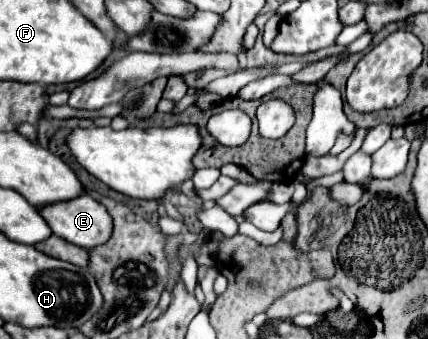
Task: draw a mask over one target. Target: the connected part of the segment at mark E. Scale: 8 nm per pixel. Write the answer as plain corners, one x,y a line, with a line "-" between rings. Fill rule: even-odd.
90,195
78,197
76,201
68,201
68,205
52,205
52,209
40,209
42,217
48,221
54,235
66,239
68,243
74,243
84,249
94,249
98,245
104,245
112,237
112,217
108,215
106,207
92,199

